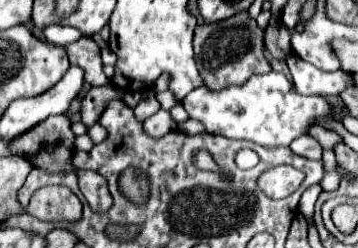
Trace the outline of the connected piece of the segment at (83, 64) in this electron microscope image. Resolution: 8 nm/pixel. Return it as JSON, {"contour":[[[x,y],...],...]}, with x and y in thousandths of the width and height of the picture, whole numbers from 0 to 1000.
{"contour":[[[229,145],[218,169],[190,177],[184,218],[196,258],[223,266],[235,282],[235,323],[251,347],[296,347],[296,298],[285,290],[279,194],[251,153]]]}

